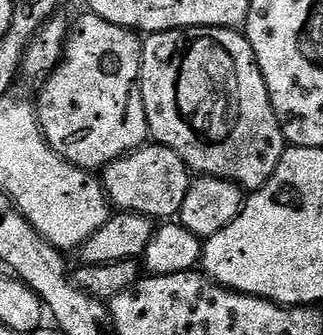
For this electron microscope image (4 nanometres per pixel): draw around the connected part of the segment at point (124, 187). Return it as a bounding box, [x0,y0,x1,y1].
[102,143,190,219]

